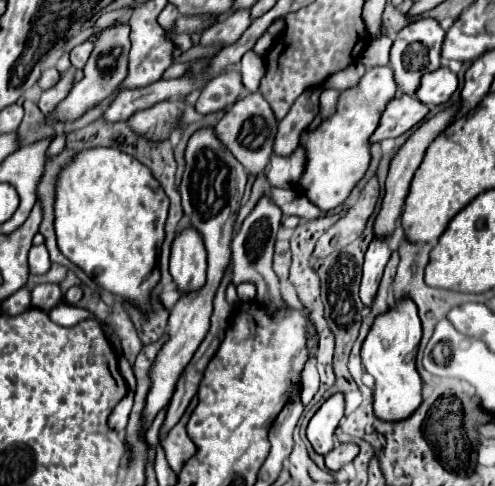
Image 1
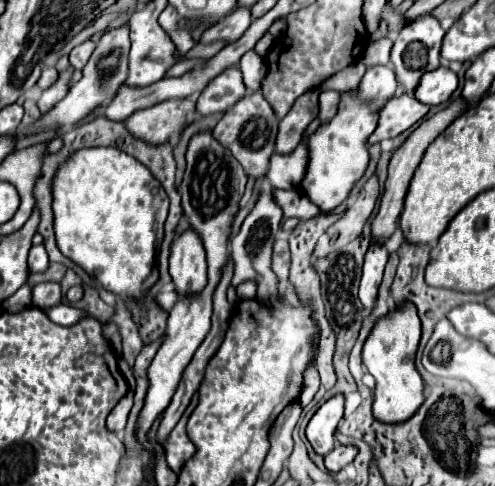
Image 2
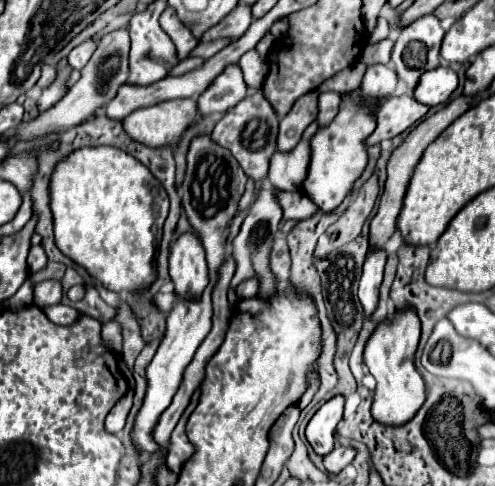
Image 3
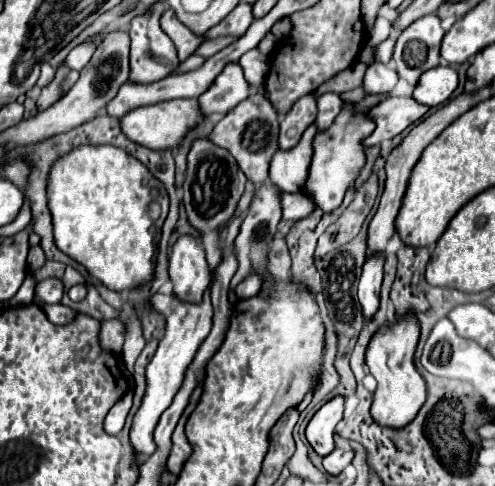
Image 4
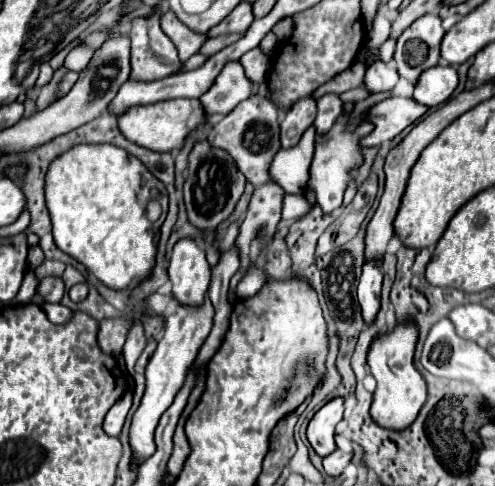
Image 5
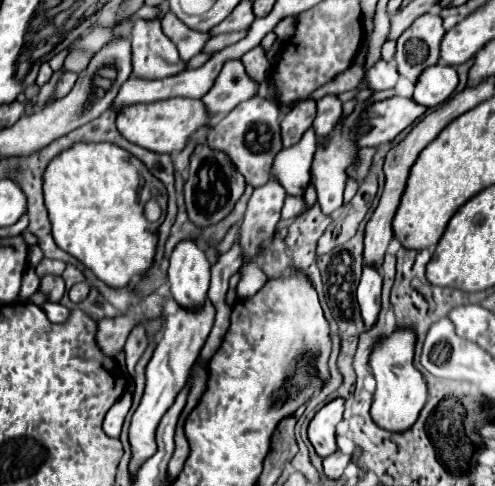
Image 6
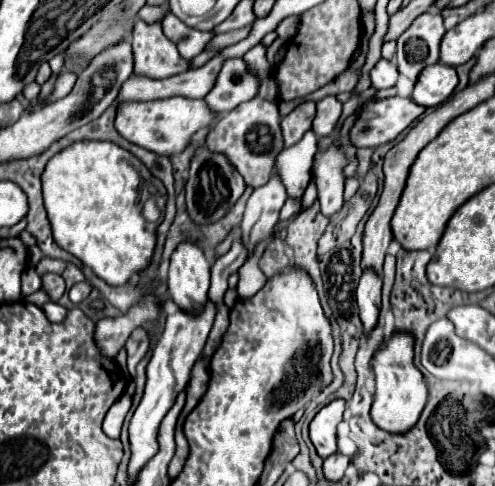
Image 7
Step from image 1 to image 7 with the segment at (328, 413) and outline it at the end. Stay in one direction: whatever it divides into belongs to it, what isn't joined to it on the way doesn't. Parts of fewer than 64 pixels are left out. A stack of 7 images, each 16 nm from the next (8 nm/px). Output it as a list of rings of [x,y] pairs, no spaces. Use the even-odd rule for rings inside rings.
[[[332,400],[326,404],[310,422],[310,440],[318,452],[318,456],[328,458],[336,452],[336,424],[342,420],[344,400]]]

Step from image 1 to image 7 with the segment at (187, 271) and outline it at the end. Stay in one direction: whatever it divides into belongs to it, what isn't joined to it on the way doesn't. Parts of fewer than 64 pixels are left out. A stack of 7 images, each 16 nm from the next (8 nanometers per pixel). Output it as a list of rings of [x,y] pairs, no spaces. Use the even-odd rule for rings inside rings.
[[[180,244],[168,268],[170,298],[186,312],[200,312],[208,300],[210,262],[196,244]]]

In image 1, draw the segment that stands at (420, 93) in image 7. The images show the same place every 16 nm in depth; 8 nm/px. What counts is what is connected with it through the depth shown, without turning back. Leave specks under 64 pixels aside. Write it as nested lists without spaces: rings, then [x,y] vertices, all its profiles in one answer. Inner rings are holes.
[[[438,68],[436,72],[422,76],[422,84],[416,96],[420,102],[428,106],[436,106],[448,102],[450,96],[456,92],[456,88],[458,88],[456,74],[452,74],[448,68]]]

